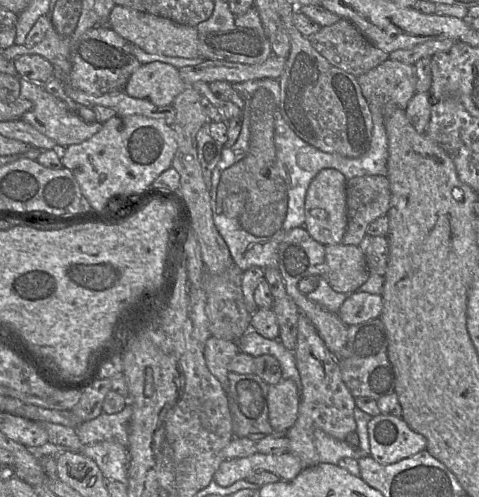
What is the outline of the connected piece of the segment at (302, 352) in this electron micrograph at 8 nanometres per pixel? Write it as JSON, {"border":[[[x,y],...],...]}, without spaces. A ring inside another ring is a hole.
{"border":[[[302,313],[297,323],[294,356],[301,379],[301,399],[297,419],[287,430],[286,436],[289,441],[288,451],[300,460],[304,469],[320,462],[314,444],[316,429],[339,440],[345,440],[349,433],[356,431],[356,398],[342,379],[339,362],[328,350],[311,321]]]}

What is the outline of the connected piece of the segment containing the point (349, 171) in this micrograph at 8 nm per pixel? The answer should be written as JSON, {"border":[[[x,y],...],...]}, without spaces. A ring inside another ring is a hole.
{"border":[[[259,79],[250,80],[239,83],[231,83],[234,90],[239,94],[244,102],[243,109],[241,110],[242,125],[241,131],[236,142],[231,147],[224,147],[221,152],[221,158],[215,168],[212,171],[211,176],[211,208],[213,211],[214,224],[219,231],[220,235],[224,239],[228,250],[233,259],[235,265],[237,265],[242,271],[246,271],[252,266],[258,266],[263,269],[265,268],[278,268],[278,246],[284,236],[293,228],[302,227],[305,222],[305,198],[307,189],[309,187],[312,179],[319,173],[320,170],[325,168],[334,168],[341,172],[346,180],[354,177],[364,176],[364,175],[388,175],[387,160],[388,160],[388,137],[386,134],[386,129],[383,122],[383,115],[381,109],[377,105],[371,105],[370,111],[372,115],[373,131],[372,138],[368,150],[357,158],[348,158],[338,154],[326,153],[317,148],[307,144],[305,141],[300,139],[294,131],[288,126],[288,124],[283,119],[280,109],[279,109],[279,98],[280,98],[280,86],[277,79]],[[300,154],[306,154],[310,160],[310,170],[304,170],[297,165],[297,157]]]}

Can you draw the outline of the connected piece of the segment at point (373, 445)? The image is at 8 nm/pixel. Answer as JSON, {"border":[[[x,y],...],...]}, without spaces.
{"border":[[[380,413],[368,423],[370,456],[381,464],[392,464],[427,449],[426,438],[412,430],[402,417]]]}

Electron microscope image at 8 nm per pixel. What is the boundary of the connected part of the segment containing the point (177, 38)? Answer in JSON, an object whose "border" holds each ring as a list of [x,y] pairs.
{"border":[[[114,5],[107,23],[127,42],[150,54],[193,59],[199,57],[198,31],[193,26],[177,24],[170,19]]]}

